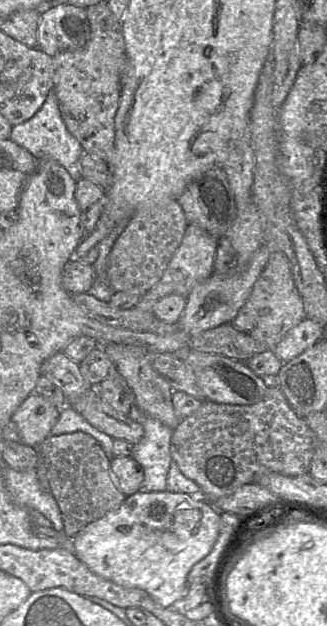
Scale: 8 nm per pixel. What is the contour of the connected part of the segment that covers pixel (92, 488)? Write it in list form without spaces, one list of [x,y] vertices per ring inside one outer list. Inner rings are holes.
[[[83,432],[50,435],[38,446],[38,452],[46,469],[49,491],[59,506],[67,538],[74,538],[84,527],[118,508],[127,498],[111,476],[111,459],[92,436]]]

